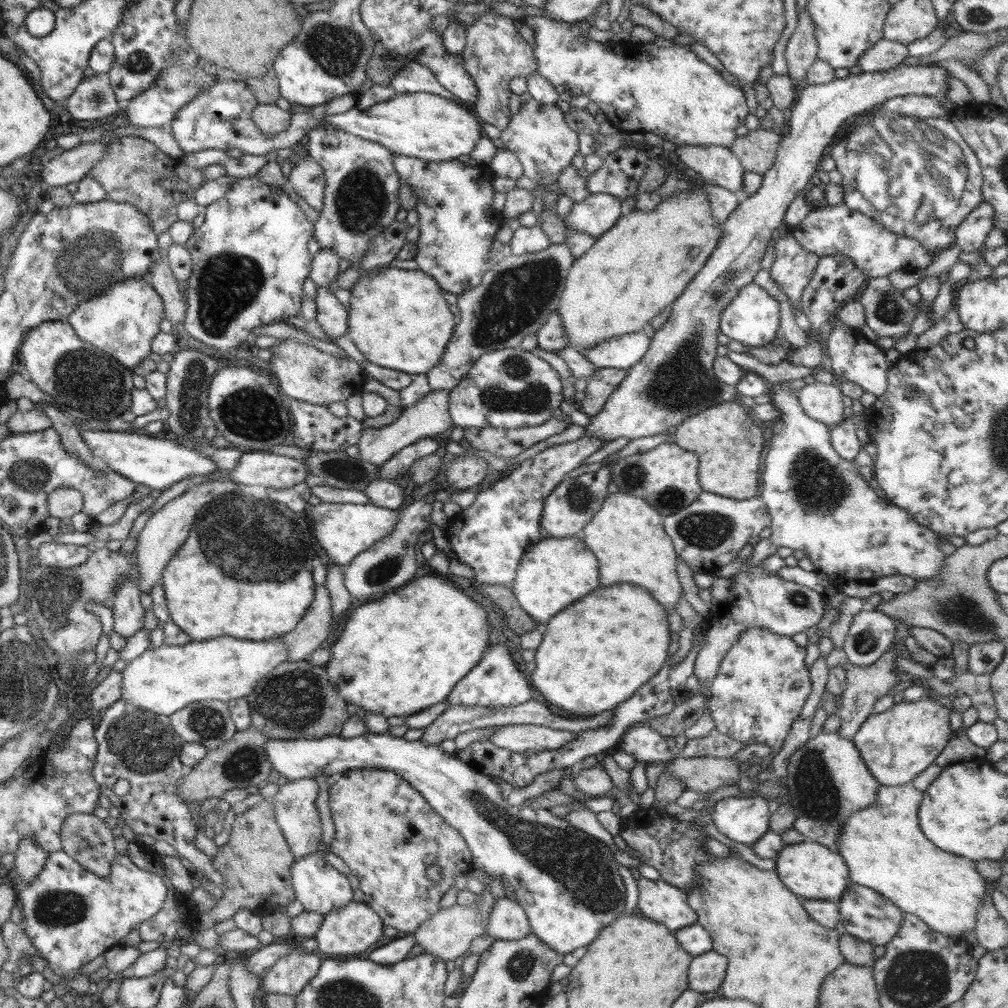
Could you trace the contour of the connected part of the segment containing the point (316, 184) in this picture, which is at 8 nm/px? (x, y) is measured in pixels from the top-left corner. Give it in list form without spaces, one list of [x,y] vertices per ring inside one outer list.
[[[308,156],[292,157],[296,165],[289,175],[289,186],[314,209],[323,209],[325,176],[323,168]]]

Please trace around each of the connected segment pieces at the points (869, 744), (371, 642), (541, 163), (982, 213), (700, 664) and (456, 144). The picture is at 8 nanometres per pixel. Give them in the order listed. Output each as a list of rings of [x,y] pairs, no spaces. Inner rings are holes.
[[[924,694],[916,702],[904,699],[893,703],[885,712],[873,712],[851,740],[879,784],[900,786],[910,783],[930,764],[934,764],[953,736],[950,720],[950,709]]]
[[[430,574],[411,579],[382,599],[348,613],[338,641],[330,647],[332,658],[324,666],[328,680],[348,704],[361,706],[367,713],[390,718],[420,712],[447,700],[455,684],[480,662],[490,645],[487,619],[485,608],[445,576]]]
[[[530,98],[521,104],[518,114],[511,116],[508,127],[500,134],[499,146],[518,157],[526,178],[539,185],[550,184],[556,182],[562,170],[570,166],[572,158],[579,154],[578,135],[566,125],[564,113],[557,105],[543,105]]]
[[[983,200],[956,227],[955,242],[961,246],[962,253],[973,253],[983,247],[986,236],[994,228],[993,218],[993,208]]]
[[[744,565],[731,578],[730,596],[721,602],[718,613],[708,619],[704,627],[703,641],[695,660],[694,674],[700,686],[712,682],[718,674],[720,663],[739,636],[747,628],[767,628],[782,636],[794,636],[798,632],[816,626],[824,615],[822,596],[819,592],[780,578],[776,573],[767,573],[762,565]]]
[[[423,92],[396,94],[394,98],[375,104],[375,106],[371,106],[366,110],[360,110],[357,106],[342,114],[326,116],[324,122],[343,132],[348,132],[352,135],[360,136],[362,139],[384,145],[393,153],[432,162],[454,161],[458,156],[470,154],[474,150],[476,143],[484,137],[482,126],[466,109],[466,106],[456,104],[438,95]]]

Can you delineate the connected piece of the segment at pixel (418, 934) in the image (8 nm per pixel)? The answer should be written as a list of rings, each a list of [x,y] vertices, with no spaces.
[[[484,889],[472,906],[463,907],[456,904],[450,908],[438,909],[435,915],[428,917],[428,920],[425,920],[412,934],[415,944],[420,945],[424,954],[436,956],[436,959],[442,960],[442,962],[456,960],[470,951],[470,946],[475,938],[487,934],[490,911],[494,903],[494,897]]]

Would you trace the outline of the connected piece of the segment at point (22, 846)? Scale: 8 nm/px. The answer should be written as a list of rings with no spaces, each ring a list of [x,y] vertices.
[[[32,837],[23,838],[15,850],[15,868],[12,873],[22,878],[22,884],[28,884],[44,868],[47,852]]]

